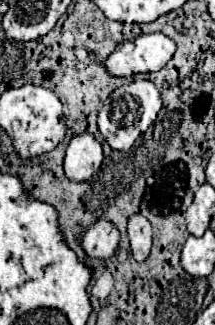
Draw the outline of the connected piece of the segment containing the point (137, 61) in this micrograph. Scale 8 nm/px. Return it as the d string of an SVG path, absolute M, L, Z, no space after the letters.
M156 32L156 34L142 34L132 42L122 42L118 48L104 60L104 68L112 76L134 76L134 74L148 74L162 70L168 60L174 56L176 44Z

